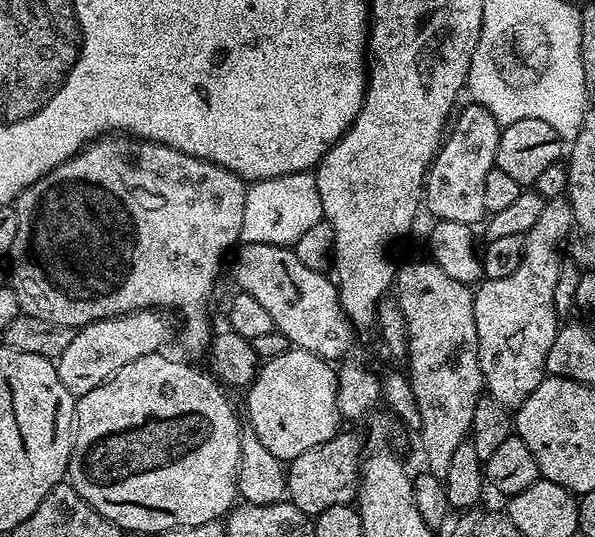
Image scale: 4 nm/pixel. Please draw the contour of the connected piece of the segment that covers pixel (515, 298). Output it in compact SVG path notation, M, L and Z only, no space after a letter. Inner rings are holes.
M566 199L546 201L541 218L523 237L521 266L509 278L484 279L474 289L473 314L479 339L479 365L486 395L514 410L537 390L547 371L545 358L557 331L553 290L557 286L561 249L571 224L571 206Z

